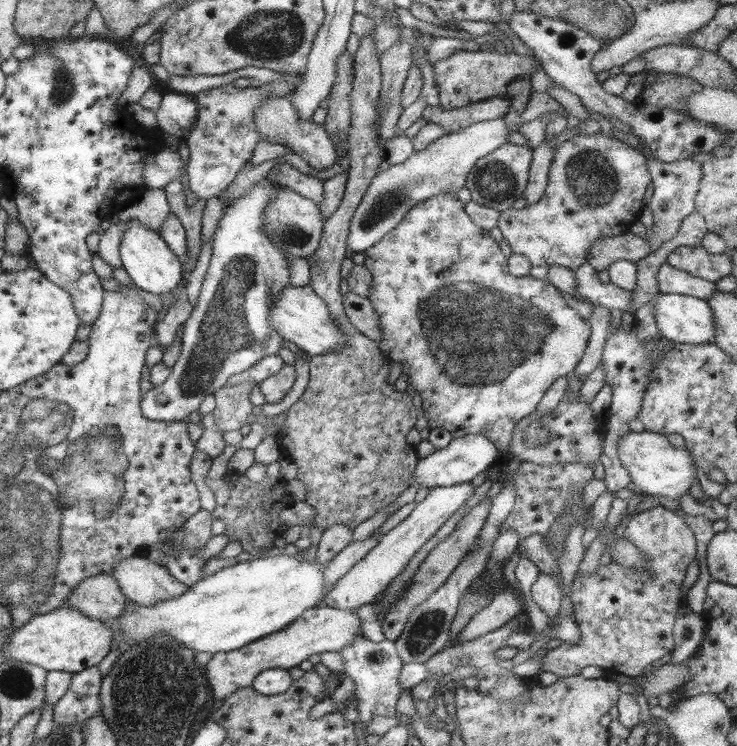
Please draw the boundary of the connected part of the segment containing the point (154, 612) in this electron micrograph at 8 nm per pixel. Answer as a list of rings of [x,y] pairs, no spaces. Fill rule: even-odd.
[[[298,552],[294,555],[280,553],[280,555],[274,557],[260,557],[258,559],[255,558],[252,561],[241,561],[232,567],[220,569],[218,572],[200,579],[198,583],[191,586],[191,588],[189,588],[183,595],[177,596],[175,599],[161,600],[160,602],[147,607],[140,606],[134,601],[127,601],[127,610],[124,610],[119,616],[122,630],[124,630],[126,634],[130,634],[126,636],[125,642],[129,644],[140,644],[145,640],[149,640],[151,636],[155,636],[156,634],[167,634],[168,636],[174,636],[175,640],[179,641],[179,644],[183,644],[184,648],[190,648],[192,652],[202,652],[214,655],[218,652],[232,652],[239,650],[242,647],[246,647],[247,644],[254,643],[258,639],[262,639],[268,635],[274,635],[275,632],[282,631],[284,627],[290,626],[303,614],[304,611],[316,606],[316,604],[324,598],[323,592],[326,590],[326,576],[323,576],[323,572],[326,571],[326,564],[318,563],[317,565],[315,560],[316,558],[312,561],[305,560],[303,559],[303,554]]]

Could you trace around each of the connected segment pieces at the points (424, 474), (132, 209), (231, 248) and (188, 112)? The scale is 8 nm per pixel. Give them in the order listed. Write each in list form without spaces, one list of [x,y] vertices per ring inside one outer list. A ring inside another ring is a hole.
[[[467,435],[453,439],[446,448],[438,449],[430,456],[420,459],[420,463],[413,472],[411,486],[420,485],[433,489],[439,486],[447,487],[471,482],[481,472],[496,467],[498,451],[496,446],[483,435]]]
[[[163,188],[148,189],[140,196],[140,200],[128,205],[128,208],[121,208],[118,213],[122,223],[139,221],[157,233],[167,222],[168,215],[172,215]]]
[[[265,177],[249,193],[233,205],[224,209],[224,215],[213,234],[213,253],[201,286],[201,293],[193,307],[190,318],[184,323],[182,351],[178,361],[171,368],[172,375],[161,386],[145,393],[143,400],[144,417],[156,422],[188,422],[190,414],[198,411],[198,406],[208,394],[216,394],[227,385],[228,379],[240,372],[248,371],[265,356],[276,355],[283,346],[284,338],[275,331],[270,323],[271,304],[282,294],[284,287],[291,284],[290,259],[263,232],[263,208],[275,199],[281,182]]]
[[[180,93],[164,94],[155,111],[157,127],[168,134],[178,136],[183,141],[190,134],[191,128],[194,127],[196,114],[199,114],[196,103]]]

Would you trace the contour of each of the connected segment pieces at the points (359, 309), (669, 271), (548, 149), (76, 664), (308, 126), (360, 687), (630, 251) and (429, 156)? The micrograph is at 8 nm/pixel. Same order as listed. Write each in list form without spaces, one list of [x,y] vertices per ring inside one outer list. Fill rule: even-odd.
[[[348,291],[343,296],[343,307],[346,309],[347,317],[360,332],[379,344],[383,335],[379,325],[379,316],[368,297],[359,295],[354,291]]]
[[[666,262],[658,269],[656,280],[662,294],[676,293],[707,300],[714,291],[718,291],[716,283],[692,276]]]
[[[545,141],[535,150],[535,159],[531,164],[531,182],[527,184],[527,191],[523,198],[528,205],[536,204],[543,196],[548,185],[548,174],[553,161],[554,149]]]
[[[62,606],[46,614],[35,616],[23,627],[18,627],[16,631],[12,632],[12,639],[5,643],[3,648],[4,657],[5,659],[41,666],[48,673],[50,671],[55,671],[59,674],[82,672],[87,668],[100,665],[100,662],[108,656],[111,651],[112,634],[109,622],[88,618],[75,608]]]
[[[290,96],[278,98],[268,97],[263,100],[260,107],[255,110],[255,125],[261,140],[272,144],[282,144],[287,146],[291,152],[309,163],[309,166],[317,172],[331,167],[337,160],[337,154],[333,142],[330,140],[326,129],[321,124],[314,123],[312,120],[304,120],[299,117],[297,108],[291,101]]]
[[[360,634],[354,643],[342,648],[339,653],[344,659],[344,674],[348,675],[355,684],[355,707],[359,714],[356,718],[357,726],[360,726],[361,722],[370,724],[374,716],[396,716],[396,702],[404,688],[400,688],[398,684],[403,661],[399,658],[395,641],[384,639],[381,642],[373,642]]]
[[[634,233],[598,238],[597,242],[590,246],[589,251],[586,262],[598,271],[608,269],[616,260],[624,259],[636,263],[650,252],[654,252],[646,238],[642,239]]]
[[[504,117],[475,122],[458,132],[441,136],[421,151],[412,153],[404,162],[389,165],[388,169],[380,171],[367,188],[363,202],[355,210],[347,248],[355,253],[367,251],[379,243],[384,235],[398,227],[417,204],[445,192],[456,194],[467,185],[468,176],[475,164],[483,156],[502,147],[510,132]]]

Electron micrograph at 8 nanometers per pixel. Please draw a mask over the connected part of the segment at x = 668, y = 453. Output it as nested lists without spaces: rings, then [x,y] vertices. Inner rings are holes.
[[[630,431],[619,442],[620,461],[624,468],[631,473],[631,481],[634,482],[641,493],[648,496],[668,496],[678,499],[697,483],[695,465],[686,448],[674,449],[666,439],[666,435],[658,435],[655,432]]]

